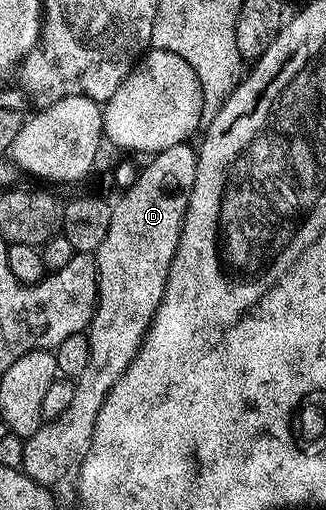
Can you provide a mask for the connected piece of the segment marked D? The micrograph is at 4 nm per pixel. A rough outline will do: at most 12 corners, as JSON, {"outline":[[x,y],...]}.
{"outline":[[187,143],[154,154],[93,255],[89,367],[21,468],[55,487],[165,295],[197,179]]}

